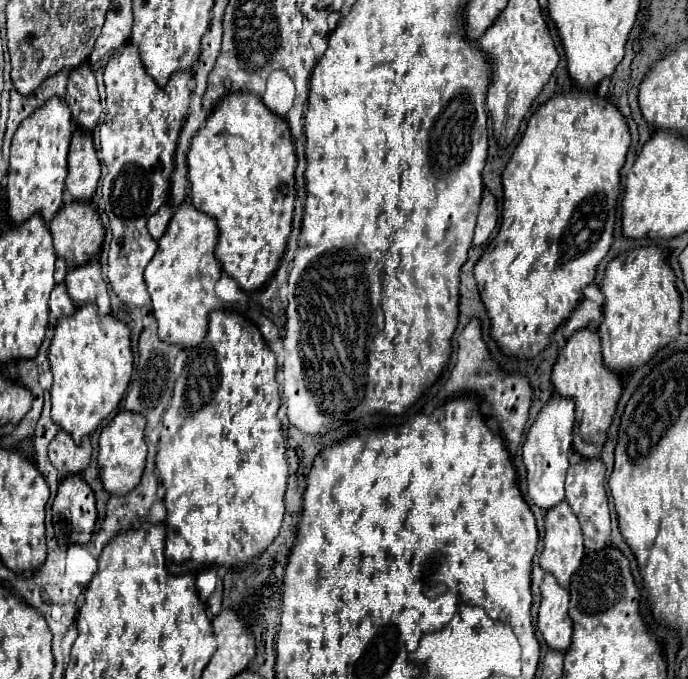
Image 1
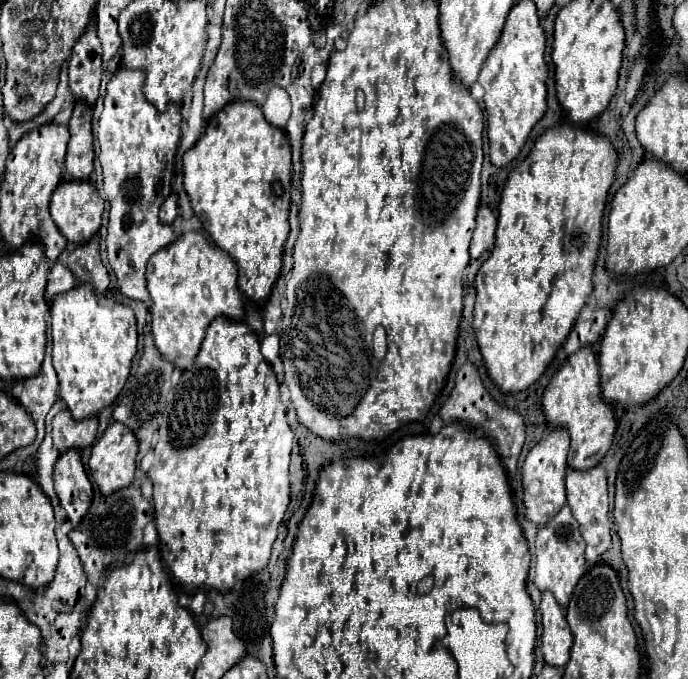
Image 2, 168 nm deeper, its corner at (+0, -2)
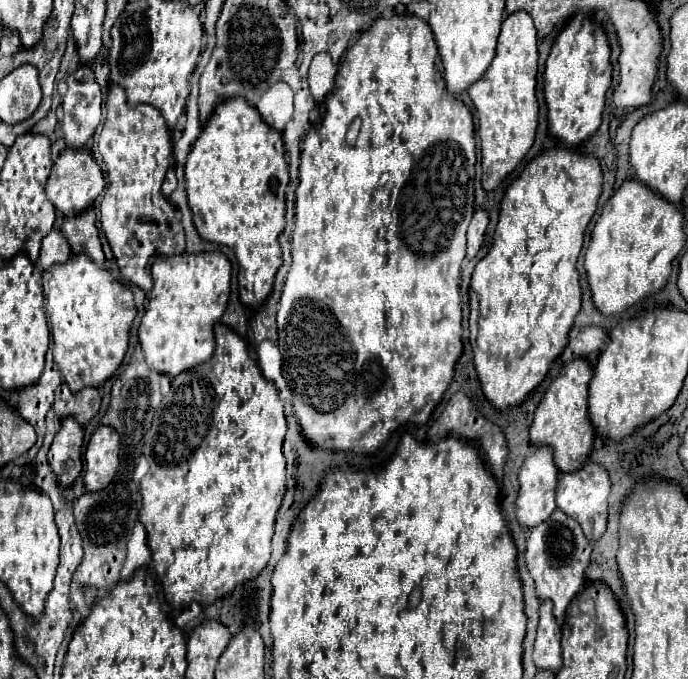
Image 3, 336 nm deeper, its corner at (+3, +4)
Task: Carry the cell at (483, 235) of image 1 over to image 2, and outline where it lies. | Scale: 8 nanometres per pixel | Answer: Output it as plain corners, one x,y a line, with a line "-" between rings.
480,205
474,237
470,243
470,257
472,259
478,259
486,249
490,249
494,245
494,231
496,231
496,215
490,211
490,207

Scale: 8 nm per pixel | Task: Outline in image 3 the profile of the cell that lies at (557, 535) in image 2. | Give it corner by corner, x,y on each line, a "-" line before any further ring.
559,509
549,517
549,521
543,521
541,525
533,527
527,539
525,549
525,561
529,575
535,581
535,595
539,601
553,601
553,615
557,621
565,617
569,601
581,593
585,585
585,569
589,565
591,557
591,543
583,535
577,521
571,517
565,517

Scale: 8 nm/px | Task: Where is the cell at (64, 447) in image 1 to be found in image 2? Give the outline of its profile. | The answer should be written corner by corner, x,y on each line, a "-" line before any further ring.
62,411
52,421
52,441
56,451
62,455
70,449
82,451
84,447
92,445
96,439
98,419
90,417
86,421
74,421
70,411

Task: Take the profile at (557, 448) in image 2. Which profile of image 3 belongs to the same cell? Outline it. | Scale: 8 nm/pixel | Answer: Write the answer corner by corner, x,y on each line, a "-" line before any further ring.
537,447
525,461
519,471
519,495
517,495
517,523
525,529
531,529
551,517
555,511
555,487
557,487
559,471
553,463
551,447

